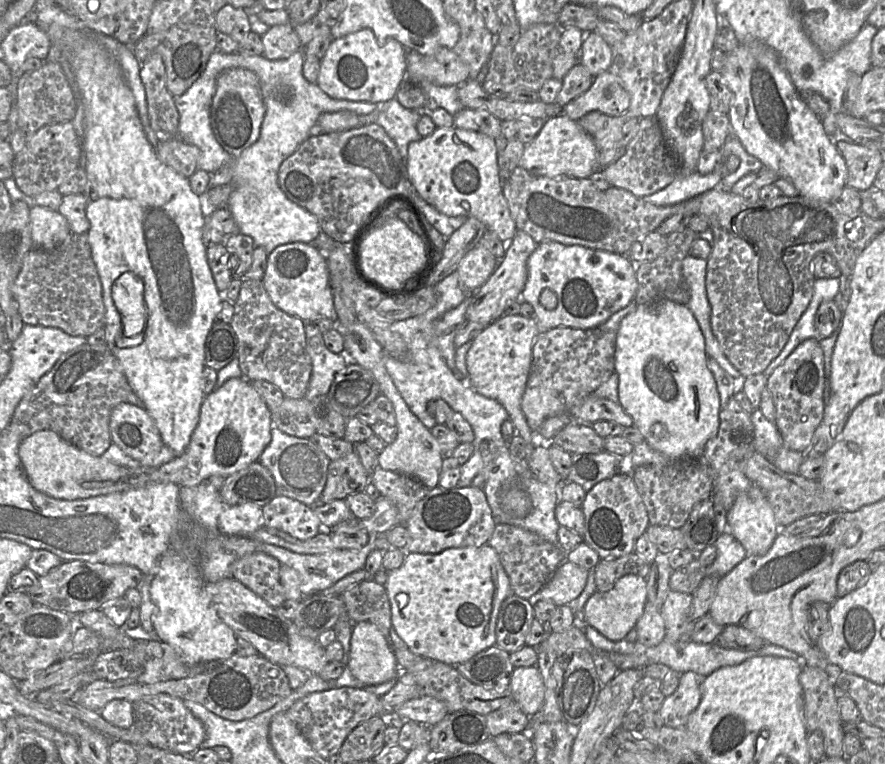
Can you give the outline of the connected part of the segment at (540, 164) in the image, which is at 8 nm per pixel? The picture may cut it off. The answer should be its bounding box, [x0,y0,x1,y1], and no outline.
[518,113,598,178]

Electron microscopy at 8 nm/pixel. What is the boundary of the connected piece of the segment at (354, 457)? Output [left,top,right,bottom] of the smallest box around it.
[313,451,371,505]

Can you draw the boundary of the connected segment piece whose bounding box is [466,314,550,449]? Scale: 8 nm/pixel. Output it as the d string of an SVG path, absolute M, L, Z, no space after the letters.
M521 314L519 315L503 315L493 323L489 324L482 332L480 332L473 340L472 345L466 355L466 365L469 375L471 387L479 394L497 400L501 403L509 414L509 419L515 427L515 435L519 434L526 443L530 445L544 445L547 449L547 440L542 437L538 431L533 431L527 422L527 419L521 408L521 400L526 388L526 384L530 375L532 366L533 346L540 329L537 321L528 319Z

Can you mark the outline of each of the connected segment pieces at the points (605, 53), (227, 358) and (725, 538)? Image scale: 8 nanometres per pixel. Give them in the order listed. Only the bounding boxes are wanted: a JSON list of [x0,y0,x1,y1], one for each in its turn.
[[579,32,612,76],[205,323,238,371],[706,532,748,577]]

